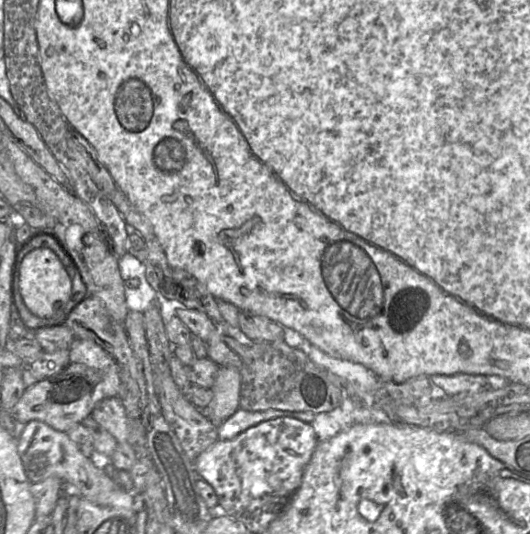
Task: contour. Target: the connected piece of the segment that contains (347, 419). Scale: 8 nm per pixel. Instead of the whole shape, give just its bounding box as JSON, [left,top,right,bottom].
[310,391,390,443]

